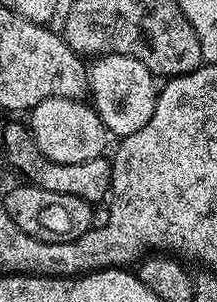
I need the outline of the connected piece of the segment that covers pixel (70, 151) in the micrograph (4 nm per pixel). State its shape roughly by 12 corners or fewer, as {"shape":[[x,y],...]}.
{"shape":[[52,97],[28,112],[49,163],[99,158],[106,126],[89,102]]}

